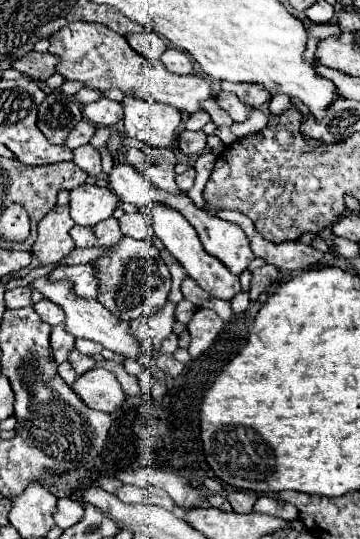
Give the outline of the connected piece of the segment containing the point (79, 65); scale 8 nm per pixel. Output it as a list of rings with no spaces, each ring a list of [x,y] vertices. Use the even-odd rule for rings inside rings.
[[[69,23],[63,29],[59,29],[57,33],[49,35],[49,53],[53,53],[59,63],[57,63],[57,73],[63,75],[67,81],[81,81],[85,87],[95,89],[95,91],[107,91],[117,87],[119,91],[123,91],[129,97],[139,97],[139,99],[147,99],[147,101],[159,101],[159,103],[167,103],[177,107],[179,111],[185,113],[195,113],[201,111],[201,101],[207,99],[215,99],[209,83],[203,77],[197,75],[175,75],[171,71],[165,69],[165,65],[161,61],[149,61],[145,57],[141,57],[137,51],[133,51],[127,43],[125,37],[121,37],[119,33],[113,33],[111,29],[105,29],[105,25],[99,23]]]

